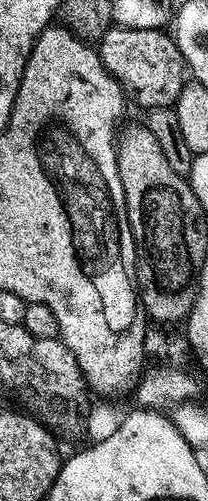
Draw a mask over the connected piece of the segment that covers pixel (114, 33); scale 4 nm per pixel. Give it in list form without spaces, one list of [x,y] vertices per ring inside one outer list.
[[[110,27],[97,44],[98,55],[142,109],[173,107],[188,82],[188,68],[173,34],[162,29]]]

